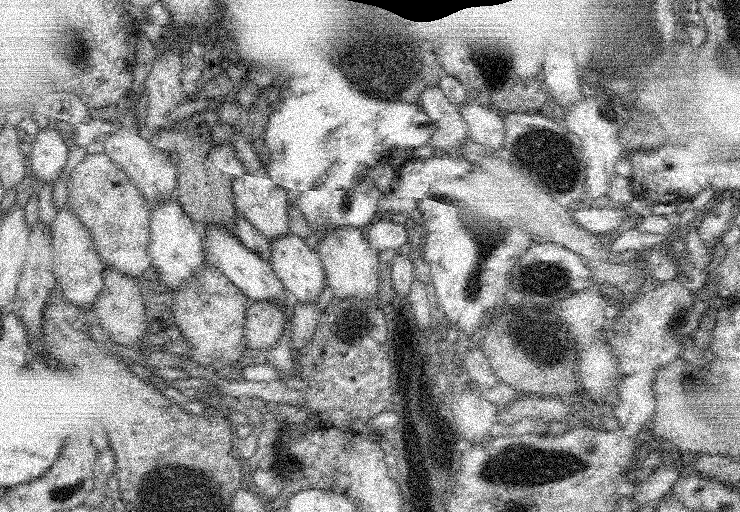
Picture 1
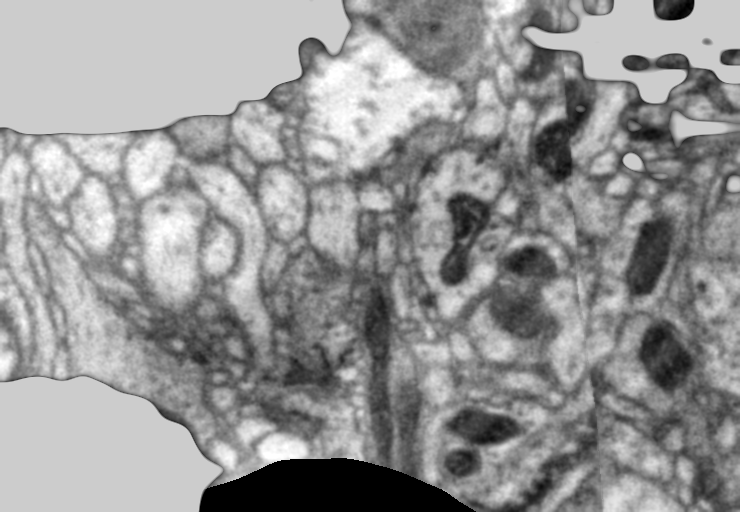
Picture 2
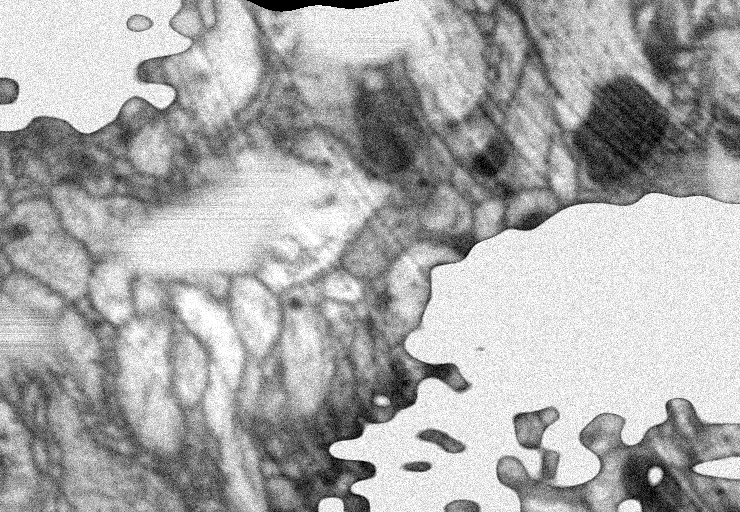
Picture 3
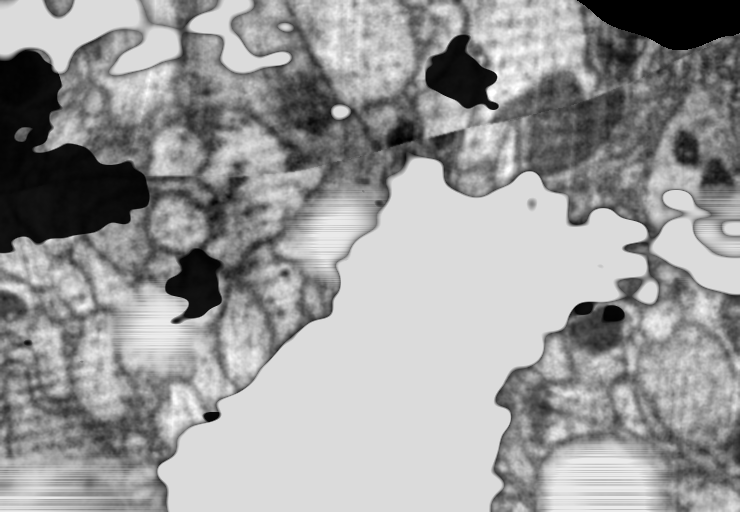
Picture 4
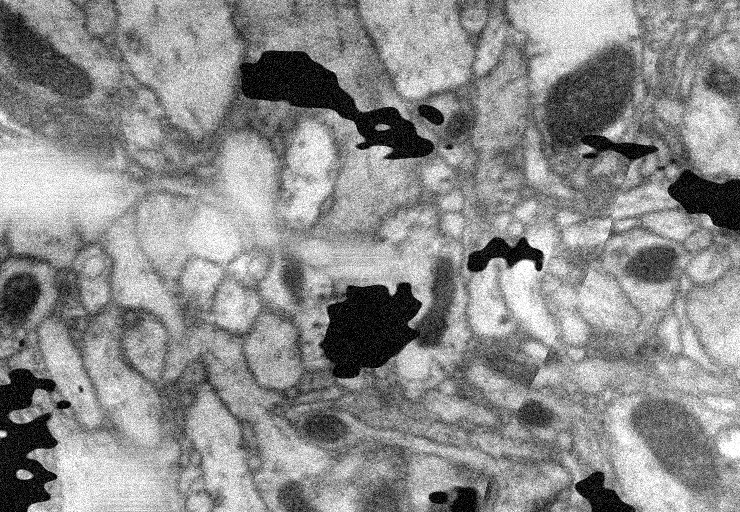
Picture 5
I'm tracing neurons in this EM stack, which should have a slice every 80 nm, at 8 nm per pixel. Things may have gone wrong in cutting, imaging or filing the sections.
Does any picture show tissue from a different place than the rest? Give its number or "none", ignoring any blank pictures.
none

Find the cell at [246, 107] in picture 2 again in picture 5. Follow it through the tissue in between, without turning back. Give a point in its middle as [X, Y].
[213, 236]

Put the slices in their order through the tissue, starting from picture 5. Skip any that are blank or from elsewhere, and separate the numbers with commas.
5, 4, 3, 2, 1

